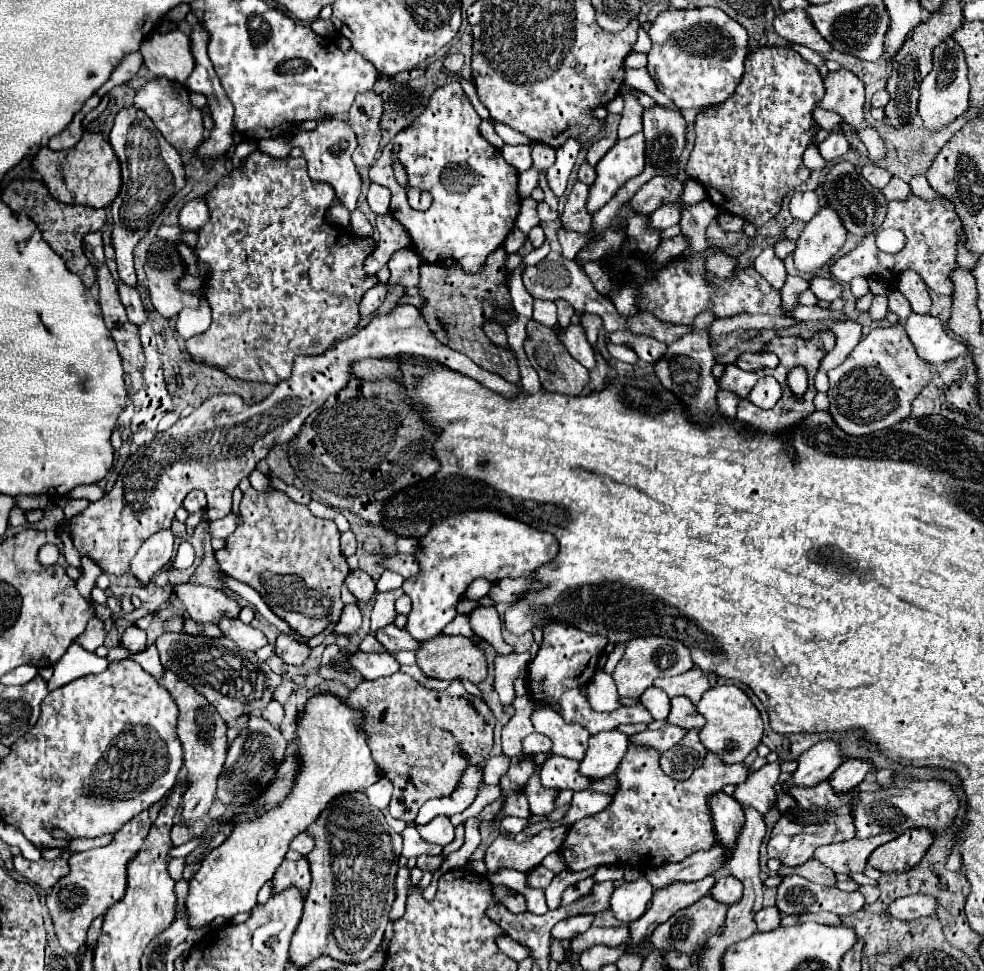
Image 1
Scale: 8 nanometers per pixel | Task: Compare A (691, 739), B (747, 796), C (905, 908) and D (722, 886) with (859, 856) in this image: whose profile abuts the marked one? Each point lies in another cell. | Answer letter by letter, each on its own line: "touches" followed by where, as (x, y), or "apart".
A: apart
B: apart
C: apart
D: apart

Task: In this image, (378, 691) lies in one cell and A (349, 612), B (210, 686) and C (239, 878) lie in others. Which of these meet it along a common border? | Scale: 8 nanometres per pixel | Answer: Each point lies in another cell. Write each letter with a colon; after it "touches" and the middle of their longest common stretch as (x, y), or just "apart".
A: apart
B: apart
C: touches (366, 733)

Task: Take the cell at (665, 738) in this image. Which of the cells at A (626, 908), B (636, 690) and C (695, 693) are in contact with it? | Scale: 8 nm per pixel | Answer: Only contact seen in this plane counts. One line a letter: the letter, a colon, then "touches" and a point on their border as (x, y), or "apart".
A: apart
B: apart
C: apart

